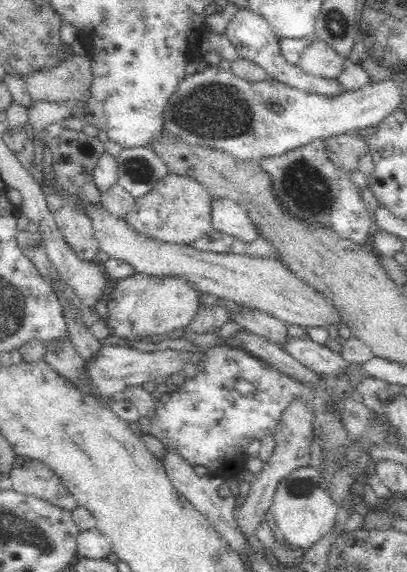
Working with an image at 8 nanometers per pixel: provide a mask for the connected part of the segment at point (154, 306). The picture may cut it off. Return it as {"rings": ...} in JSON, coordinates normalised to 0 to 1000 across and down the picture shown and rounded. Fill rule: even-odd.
{"rings":[[[334,476],[322,484],[292,490],[273,509],[265,526],[270,559],[265,570],[280,586],[322,594],[369,587],[396,591],[403,582],[459,573],[496,537],[499,507],[467,488],[435,479],[349,479]]]}

